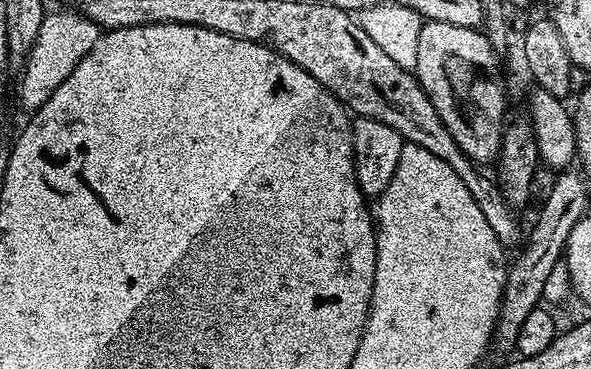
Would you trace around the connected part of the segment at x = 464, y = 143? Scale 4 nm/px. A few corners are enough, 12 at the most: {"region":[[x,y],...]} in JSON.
{"region":[[425,21],[415,76],[470,161],[507,124],[498,50],[480,28]]}

